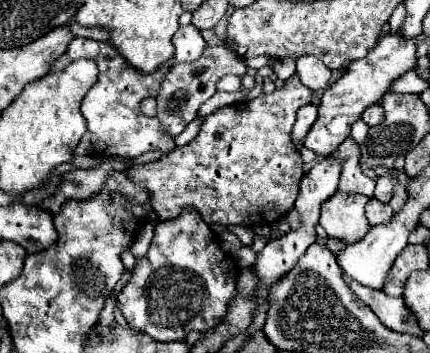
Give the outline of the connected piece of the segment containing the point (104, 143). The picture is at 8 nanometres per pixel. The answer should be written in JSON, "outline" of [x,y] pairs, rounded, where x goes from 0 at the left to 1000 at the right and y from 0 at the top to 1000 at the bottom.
{"outline":[[[177,105],[153,150],[126,173],[116,204],[142,201],[163,181],[172,167],[186,161],[209,161],[228,178],[228,229],[223,241],[205,258],[205,269],[191,286],[191,326],[205,354],[205,377],[191,388],[181,416],[172,422],[172,439],[214,439],[214,422],[242,422],[242,439],[288,439],[288,445],[316,445],[344,428],[377,428],[395,433],[409,411],[400,388],[386,388],[377,377],[377,360],[353,337],[335,331],[321,309],[326,286],[344,269],[363,275],[367,246],[386,212],[386,195],[395,190],[391,178],[377,178],[358,207],[330,207],[302,184],[293,184],[288,161],[256,127],[251,116],[219,116],[219,110],[186,110]]]}

